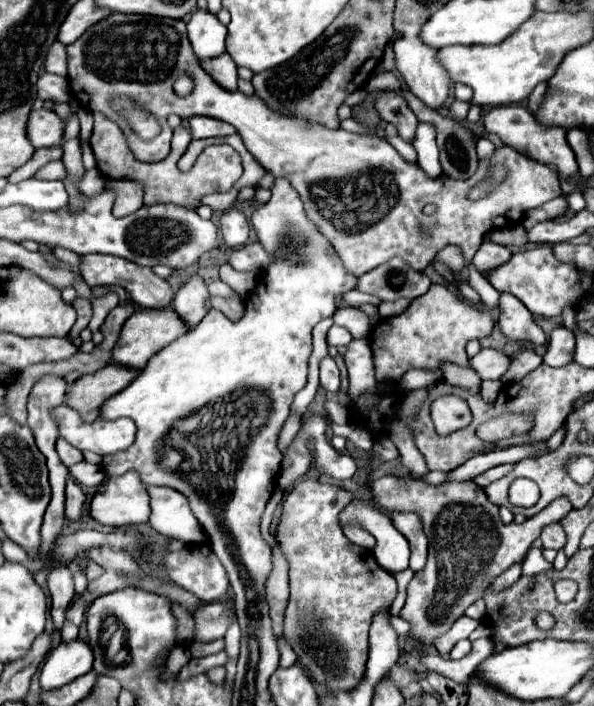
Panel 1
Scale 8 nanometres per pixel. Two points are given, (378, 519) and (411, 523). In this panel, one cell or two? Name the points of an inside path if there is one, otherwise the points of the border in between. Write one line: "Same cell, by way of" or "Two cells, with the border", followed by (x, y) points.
Two cells, with the border (389, 513), (395, 528), (409, 541), (410, 567)

